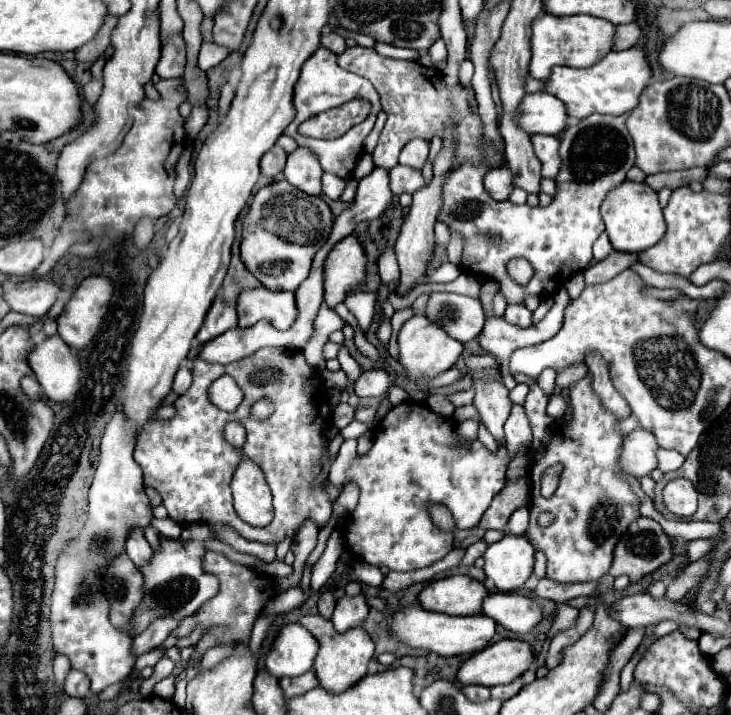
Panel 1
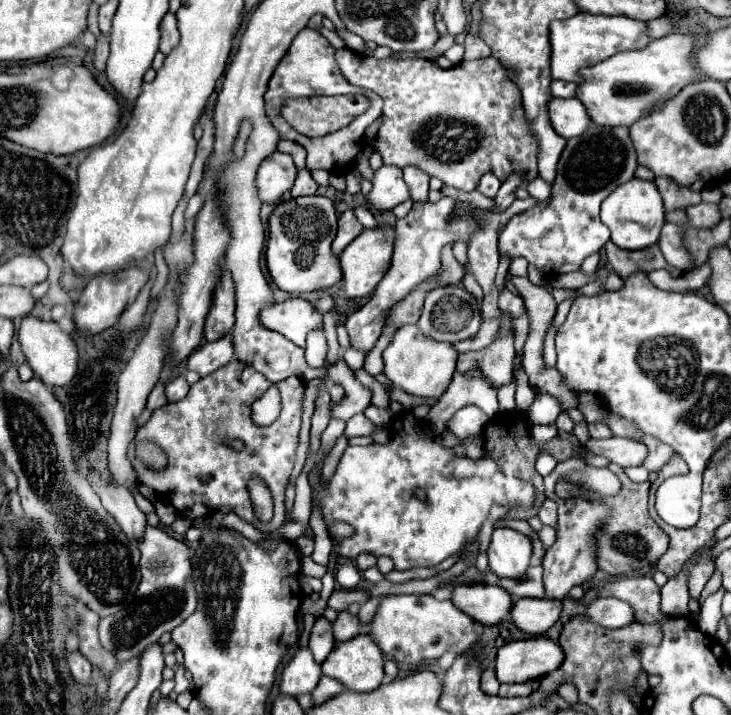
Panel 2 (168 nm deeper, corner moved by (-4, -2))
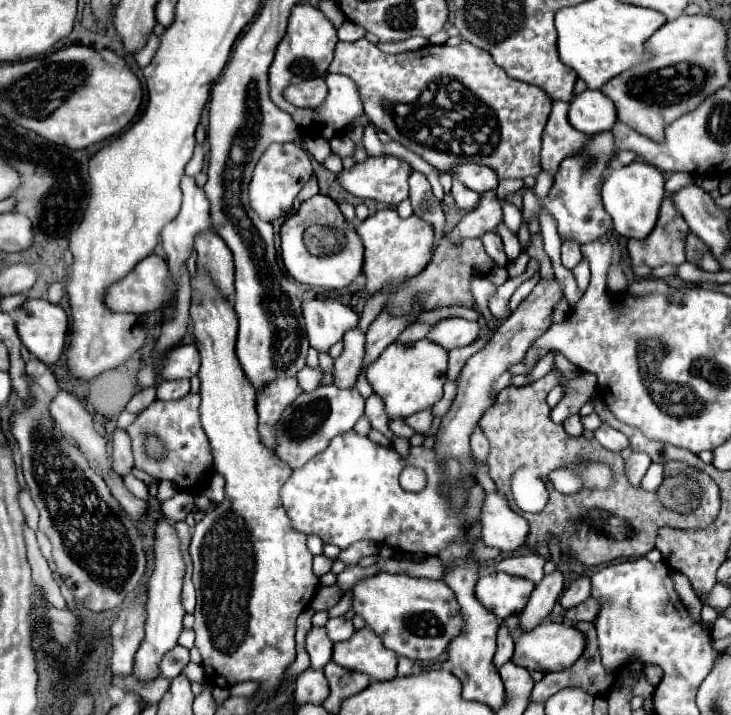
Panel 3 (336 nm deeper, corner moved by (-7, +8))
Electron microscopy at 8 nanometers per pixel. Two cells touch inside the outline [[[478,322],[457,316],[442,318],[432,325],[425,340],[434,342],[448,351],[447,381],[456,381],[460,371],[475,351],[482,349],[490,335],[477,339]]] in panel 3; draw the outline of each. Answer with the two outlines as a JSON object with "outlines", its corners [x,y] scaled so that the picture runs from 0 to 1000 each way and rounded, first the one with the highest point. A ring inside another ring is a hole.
{"outlines":[[[[614,442],[591,455],[581,476],[605,484],[607,490],[618,491],[650,478],[655,464],[654,450]]],[[[665,469],[659,474],[651,474],[650,478],[633,487],[621,487],[618,491],[613,491],[613,516],[611,516],[611,533],[624,533],[629,519],[637,506],[647,498],[650,491],[659,488],[668,478],[670,469]]]]}

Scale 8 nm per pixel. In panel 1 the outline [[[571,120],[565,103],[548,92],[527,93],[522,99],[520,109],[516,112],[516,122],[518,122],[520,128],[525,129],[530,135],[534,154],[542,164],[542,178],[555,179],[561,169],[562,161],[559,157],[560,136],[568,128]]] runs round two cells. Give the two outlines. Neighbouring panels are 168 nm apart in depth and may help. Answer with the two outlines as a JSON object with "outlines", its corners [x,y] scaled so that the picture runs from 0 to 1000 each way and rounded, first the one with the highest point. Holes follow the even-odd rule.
{"outlines":[[[[750,129],[721,130],[706,157],[706,171],[724,189],[766,192],[782,165],[773,144]]],[[[726,187],[725,197],[736,225],[740,225],[741,249],[759,250],[767,236],[765,220],[766,192],[741,187]]]]}

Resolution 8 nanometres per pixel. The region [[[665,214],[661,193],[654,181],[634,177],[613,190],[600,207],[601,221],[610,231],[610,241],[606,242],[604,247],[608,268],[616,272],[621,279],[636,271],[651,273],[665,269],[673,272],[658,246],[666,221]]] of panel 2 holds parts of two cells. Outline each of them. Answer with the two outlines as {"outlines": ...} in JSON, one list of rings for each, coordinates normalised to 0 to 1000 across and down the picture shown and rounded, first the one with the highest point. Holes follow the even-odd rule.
{"outlines":[[[[871,248],[839,266],[821,290],[821,305],[833,319],[834,338],[855,350],[878,350],[900,341],[911,309],[910,299],[904,270],[895,253]]],[[[832,337],[828,340],[826,350],[832,375],[843,380],[850,390],[860,387],[870,379],[891,382],[895,378],[910,376],[921,380],[921,375],[906,358],[900,341],[878,350],[855,350]]]]}

